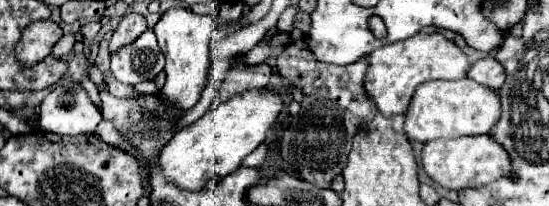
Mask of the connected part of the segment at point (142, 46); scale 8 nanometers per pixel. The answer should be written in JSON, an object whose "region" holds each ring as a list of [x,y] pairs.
{"region":[[[153,30],[143,32],[131,46],[121,48],[111,56],[111,72],[123,84],[139,84],[153,80],[165,66],[165,58],[159,50]]]}

